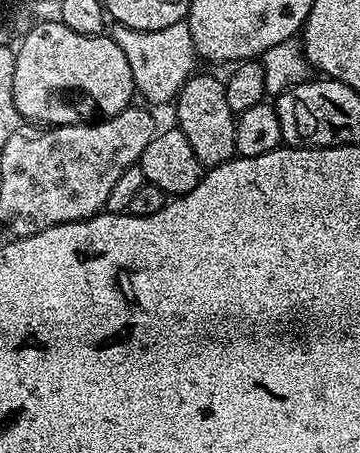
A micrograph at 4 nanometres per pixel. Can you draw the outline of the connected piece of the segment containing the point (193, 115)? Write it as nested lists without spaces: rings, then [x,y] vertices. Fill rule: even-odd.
[[[194,73],[178,91],[175,99],[177,106],[176,125],[187,136],[191,149],[201,161],[202,167],[218,166],[229,161],[237,154],[235,144],[235,116],[227,104],[225,83],[213,74]]]

